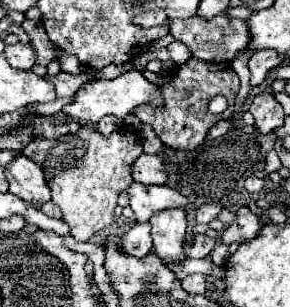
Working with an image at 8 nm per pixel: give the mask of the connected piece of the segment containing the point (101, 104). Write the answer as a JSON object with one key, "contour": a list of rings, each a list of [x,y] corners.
{"contour":[[[130,70],[130,72],[124,72],[120,74],[118,78],[114,80],[94,80],[94,82],[88,82],[84,84],[72,98],[70,104],[66,104],[62,108],[62,112],[72,118],[72,120],[78,120],[82,124],[96,124],[102,116],[106,114],[112,114],[112,116],[126,116],[130,114],[136,106],[140,104],[152,104],[152,106],[160,106],[162,104],[162,94],[160,94],[160,88],[156,84],[150,84],[142,72],[136,72],[136,70]]]}

